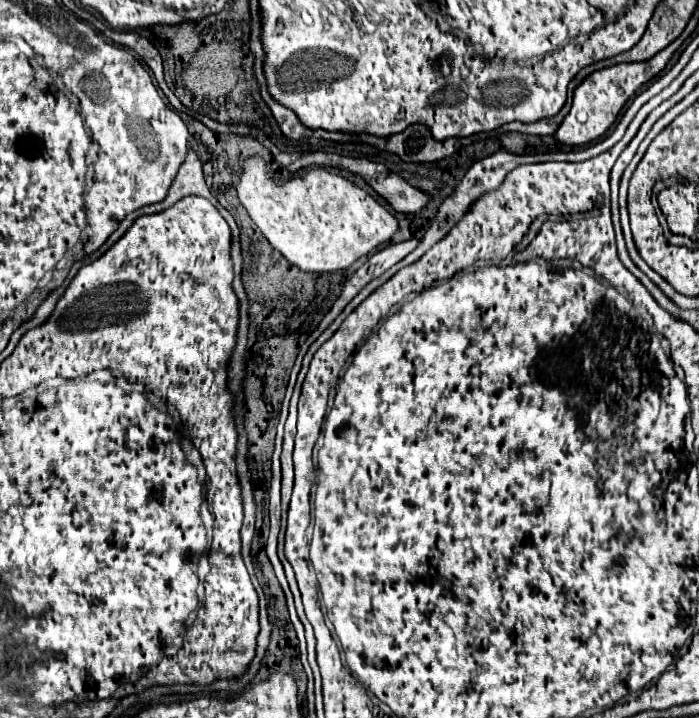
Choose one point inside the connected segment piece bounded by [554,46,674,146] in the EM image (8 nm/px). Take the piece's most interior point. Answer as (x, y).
(600, 97)

